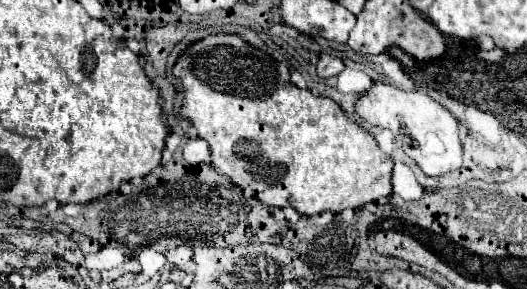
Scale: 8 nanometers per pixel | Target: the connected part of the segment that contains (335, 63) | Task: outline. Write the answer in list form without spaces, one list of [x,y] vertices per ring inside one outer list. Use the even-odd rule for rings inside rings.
[[[322,54],[318,64],[316,64],[316,72],[318,72],[320,78],[338,76],[342,70],[344,70],[344,62],[340,58],[334,58],[334,56],[328,56],[328,54]]]

